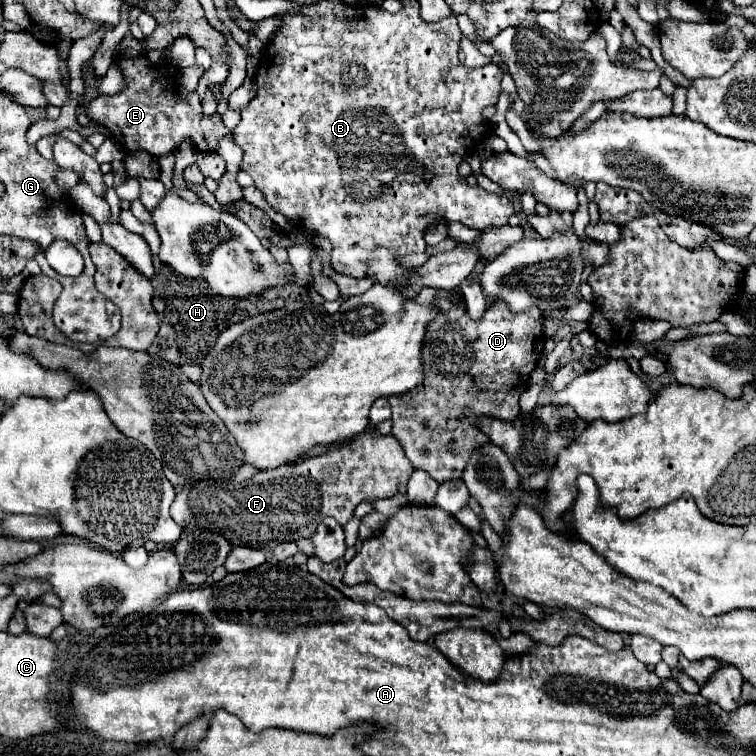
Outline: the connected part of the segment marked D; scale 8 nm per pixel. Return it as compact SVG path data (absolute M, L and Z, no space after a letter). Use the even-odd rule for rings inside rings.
M437 291L437 299L433 303L439 313L437 317L427 325L427 333L423 337L423 349L421 359L425 365L425 379L415 389L407 391L405 395L393 395L389 397L389 403L393 407L393 435L401 441L405 455L409 457L413 469L427 471L437 483L449 481L449 479L461 479L463 467L473 453L473 449L489 443L489 437L477 431L463 415L463 407L471 407L477 413L501 417L503 421L515 419L519 409L519 397L529 385L529 373L537 367L541 353L543 353L543 313L537 307L529 307L523 313L511 313L509 305L503 299L493 301L485 315L479 321L473 321L467 315L467 307L463 301L453 303L449 299L449 293Z

